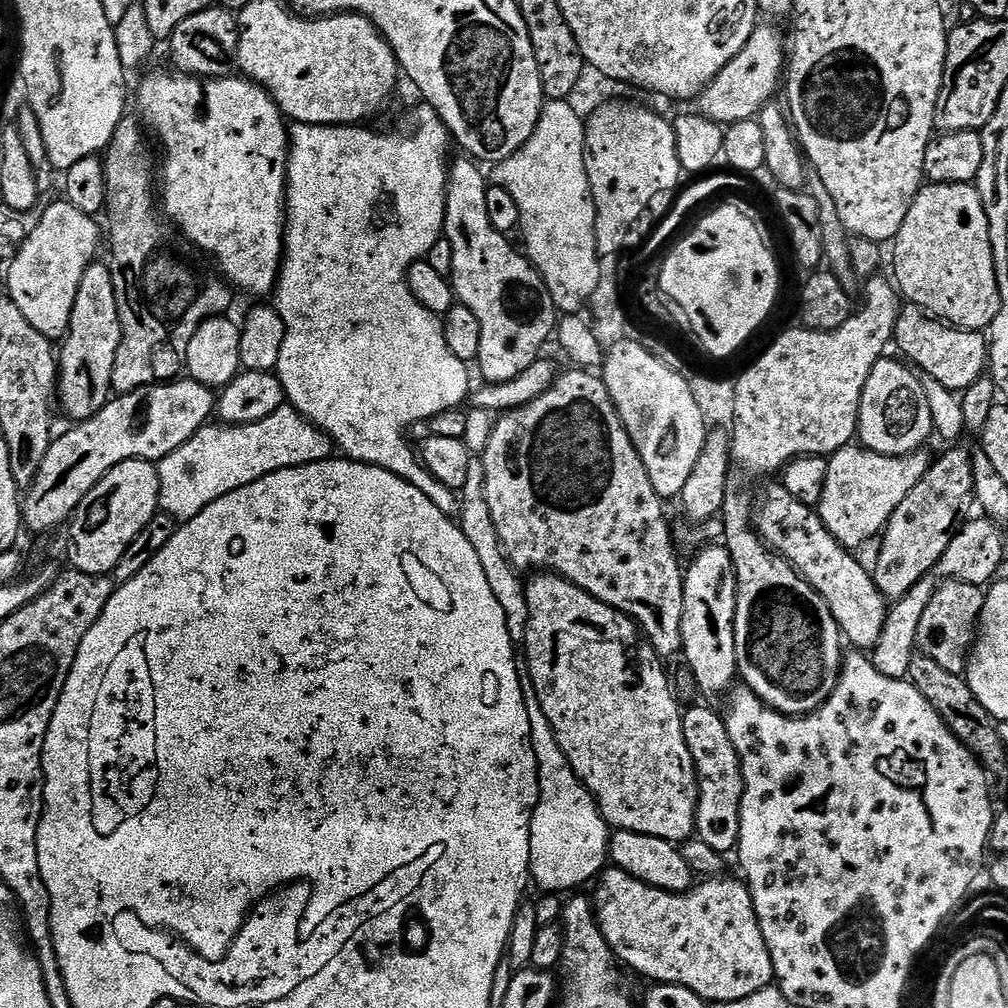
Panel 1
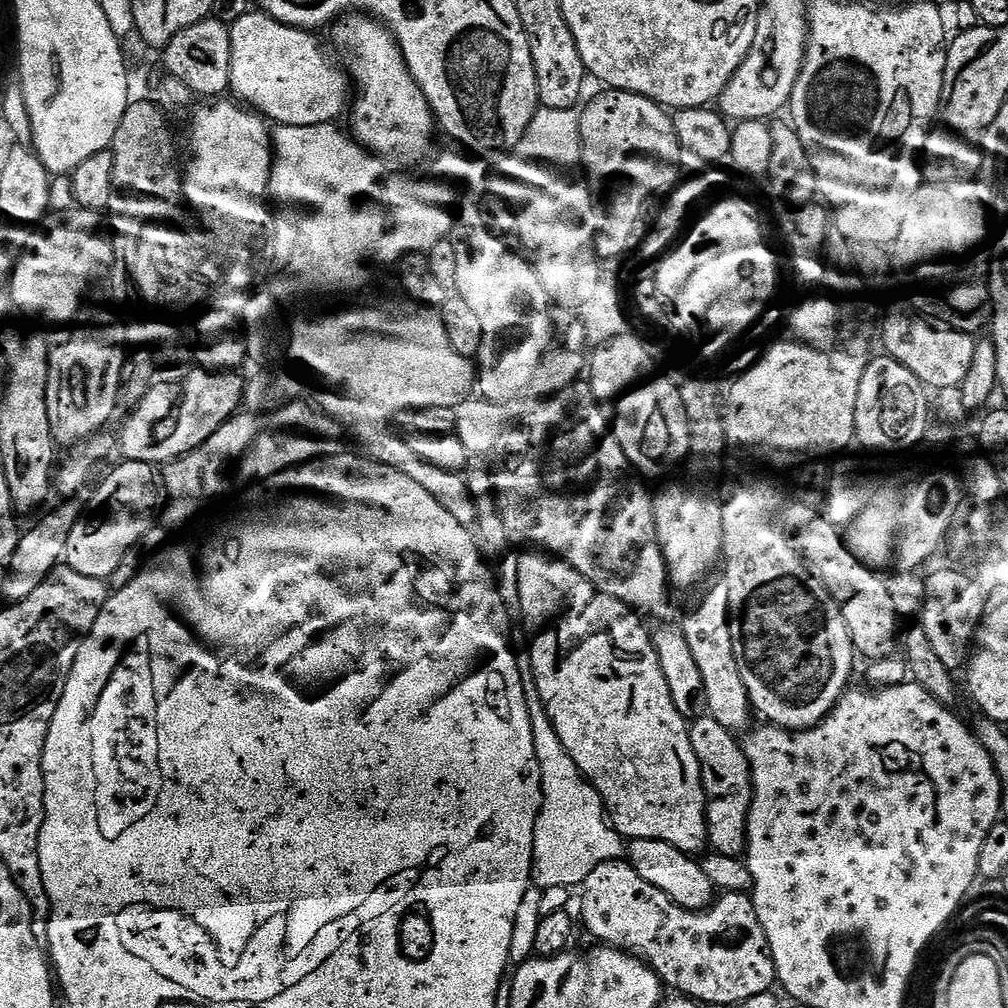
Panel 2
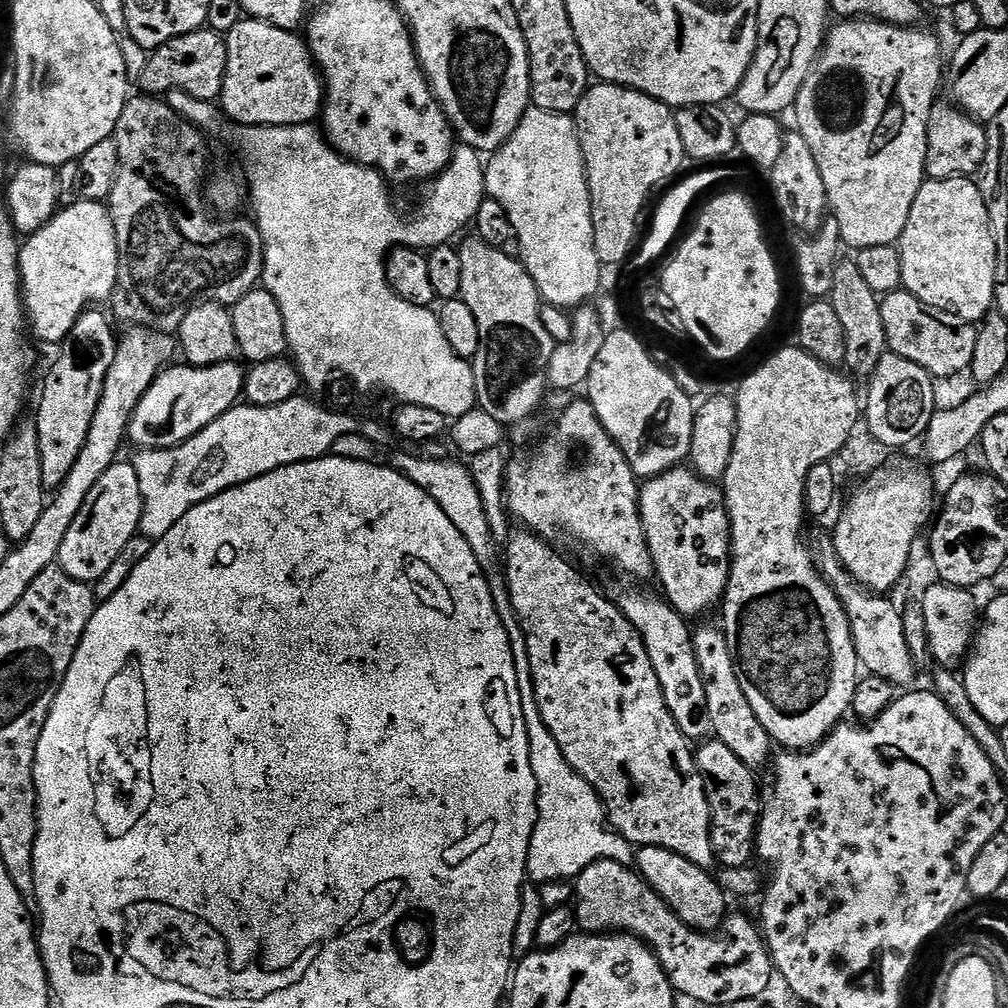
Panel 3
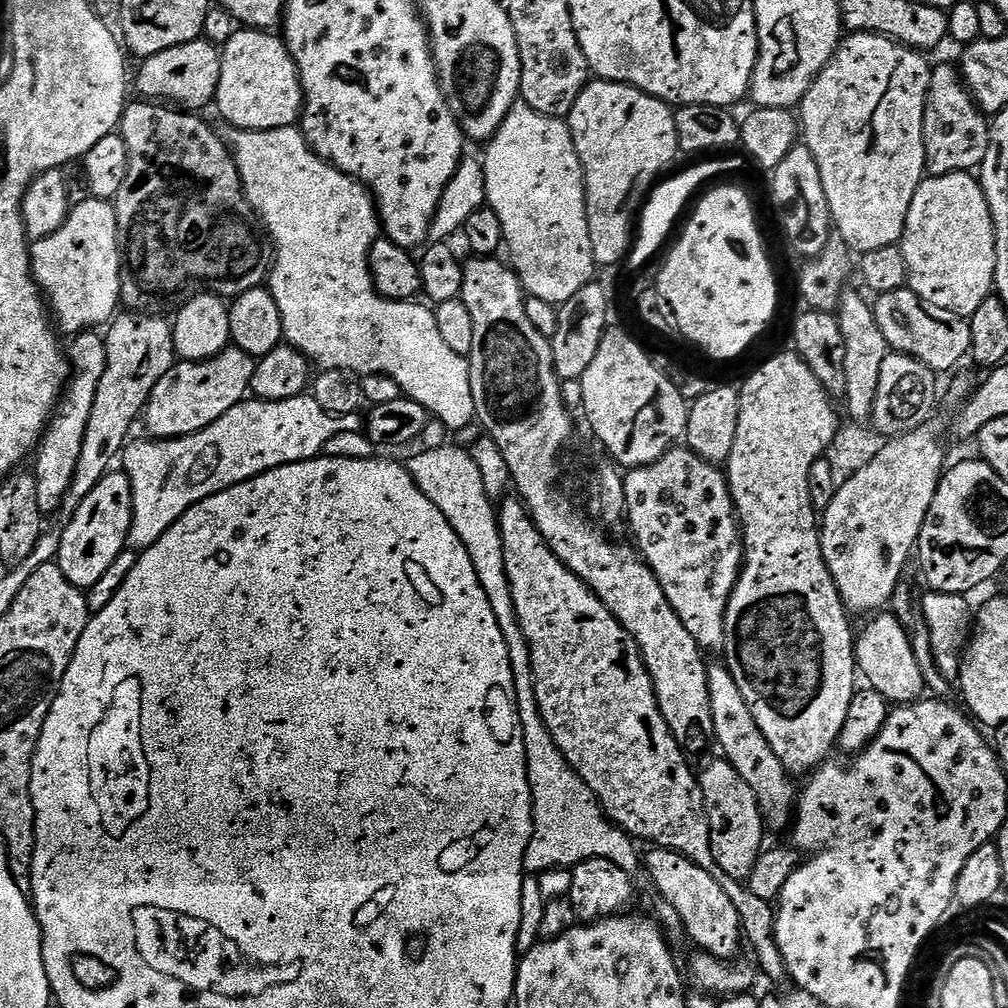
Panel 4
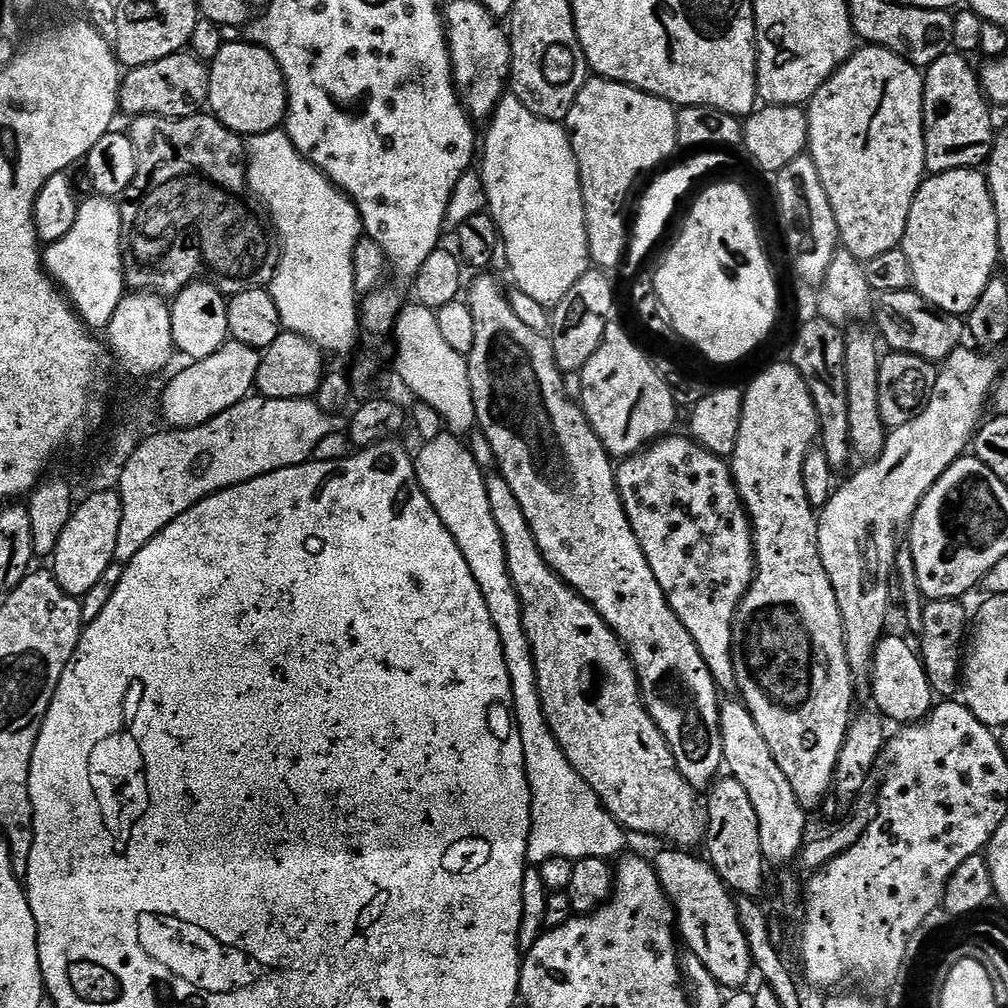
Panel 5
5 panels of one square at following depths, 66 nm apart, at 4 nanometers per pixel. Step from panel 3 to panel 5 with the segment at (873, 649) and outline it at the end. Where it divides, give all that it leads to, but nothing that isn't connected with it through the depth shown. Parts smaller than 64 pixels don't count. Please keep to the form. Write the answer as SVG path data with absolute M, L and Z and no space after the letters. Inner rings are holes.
M888 634L881 639L872 659L870 675L872 696L877 704L875 707L889 721L897 720L897 725L907 726L925 719L932 711L934 693L924 669L924 661L920 659L917 649L913 645L911 648L902 637Z

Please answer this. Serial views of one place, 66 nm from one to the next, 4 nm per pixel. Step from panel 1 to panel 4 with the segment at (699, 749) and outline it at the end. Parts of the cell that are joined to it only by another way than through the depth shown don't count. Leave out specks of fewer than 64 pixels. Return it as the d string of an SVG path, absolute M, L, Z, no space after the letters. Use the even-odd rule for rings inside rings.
M723 758L710 761L704 773L699 773L698 779L710 822L710 850L714 854L714 862L718 862L730 878L747 881L766 844L766 825L756 792L750 790L750 785L742 779L738 770L734 770L732 763Z

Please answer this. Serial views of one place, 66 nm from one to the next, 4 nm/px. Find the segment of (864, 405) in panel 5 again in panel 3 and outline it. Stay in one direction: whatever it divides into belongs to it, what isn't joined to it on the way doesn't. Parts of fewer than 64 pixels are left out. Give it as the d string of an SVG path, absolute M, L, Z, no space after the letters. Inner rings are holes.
M841 259L835 268L834 286L828 297L837 317L841 320L846 337L846 358L843 365L853 376L862 380L869 379L883 356L887 355L885 327L882 325L881 306L878 294L870 290L863 280L853 259Z

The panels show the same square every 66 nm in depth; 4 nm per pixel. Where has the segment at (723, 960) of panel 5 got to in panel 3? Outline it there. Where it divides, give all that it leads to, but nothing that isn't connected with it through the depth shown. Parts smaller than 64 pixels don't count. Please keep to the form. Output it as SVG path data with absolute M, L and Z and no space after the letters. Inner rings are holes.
M658 846L640 848L634 856L634 867L644 881L686 922L700 932L715 933L723 925L729 911L726 893L720 888L711 871L699 868L694 862ZM726 900L726 901L724 901ZM725 911L725 912L724 912Z

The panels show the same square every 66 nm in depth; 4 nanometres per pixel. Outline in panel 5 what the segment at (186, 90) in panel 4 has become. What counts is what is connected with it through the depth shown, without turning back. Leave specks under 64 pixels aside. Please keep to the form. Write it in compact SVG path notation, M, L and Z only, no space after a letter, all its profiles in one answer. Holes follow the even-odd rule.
M191 51L170 54L170 58L158 58L146 66L131 69L120 81L119 111L128 118L138 116L169 116L186 118L205 111L210 90L209 65Z

